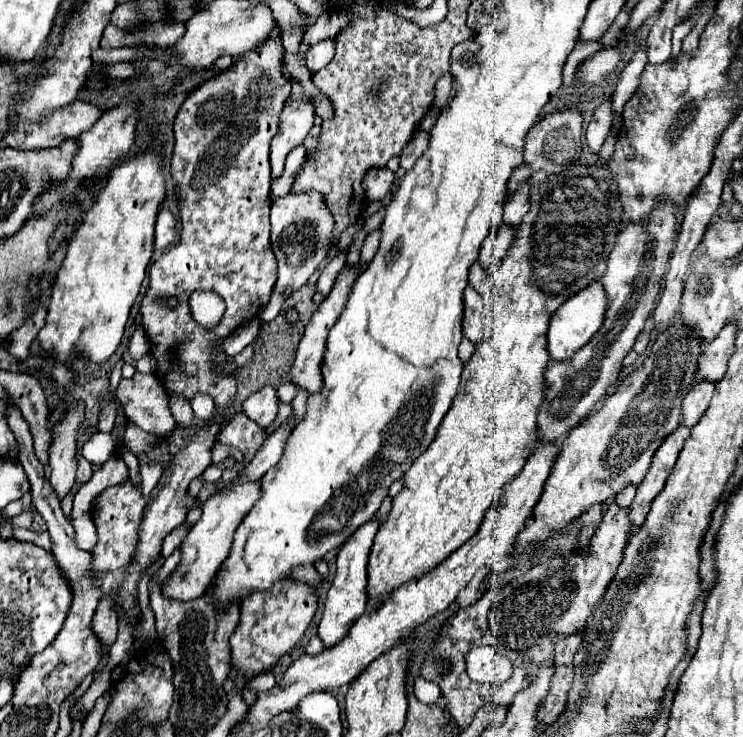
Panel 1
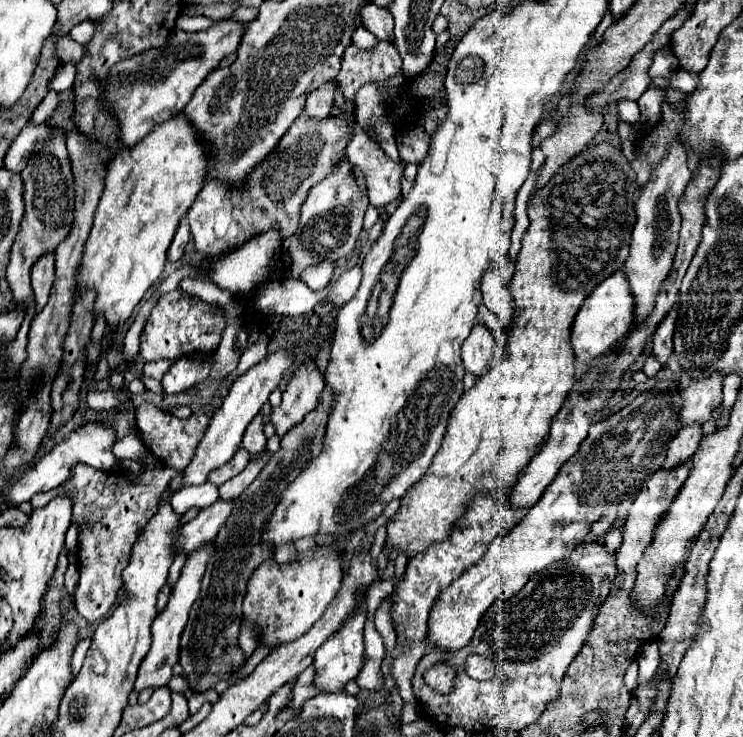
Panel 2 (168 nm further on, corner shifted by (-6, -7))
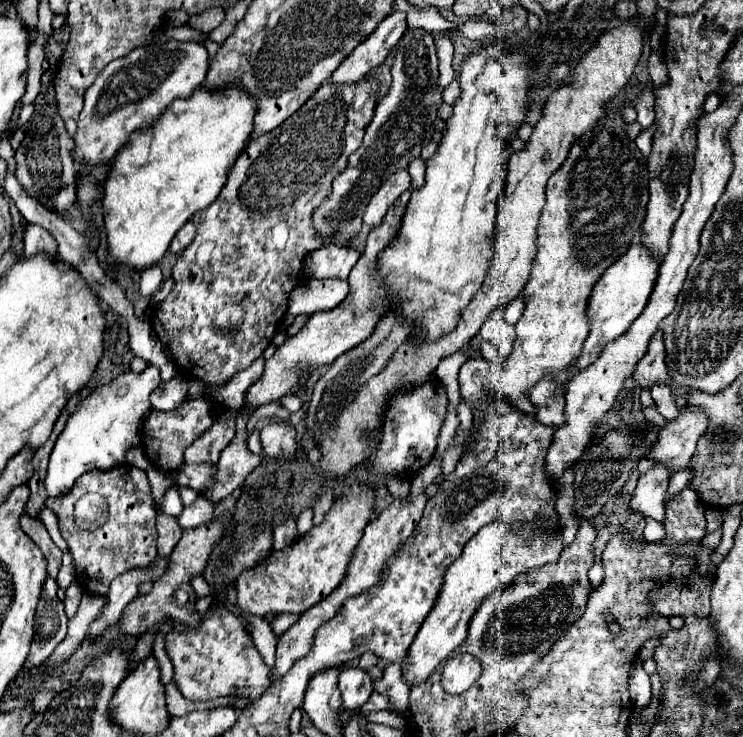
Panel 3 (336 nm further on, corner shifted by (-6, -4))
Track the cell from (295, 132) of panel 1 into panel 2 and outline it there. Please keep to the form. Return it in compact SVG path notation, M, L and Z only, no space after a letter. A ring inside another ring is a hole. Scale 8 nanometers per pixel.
M328 81L320 85L316 91L308 95L304 115L314 117L314 119L326 119L330 115L330 109L334 107L334 93L338 91L336 81Z

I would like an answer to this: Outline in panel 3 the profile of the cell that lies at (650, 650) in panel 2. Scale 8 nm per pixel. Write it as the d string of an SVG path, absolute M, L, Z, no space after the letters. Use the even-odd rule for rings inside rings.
M634 664L630 672L630 696L634 706L640 710L648 706L652 692L650 692L650 676L644 672L642 664Z

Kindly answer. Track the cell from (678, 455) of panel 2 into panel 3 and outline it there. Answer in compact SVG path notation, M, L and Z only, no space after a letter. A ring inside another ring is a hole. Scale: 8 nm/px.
M654 464L646 474L638 478L638 486L630 500L630 508L642 516L650 516L658 522L664 518L664 498L670 486L672 472L666 464Z

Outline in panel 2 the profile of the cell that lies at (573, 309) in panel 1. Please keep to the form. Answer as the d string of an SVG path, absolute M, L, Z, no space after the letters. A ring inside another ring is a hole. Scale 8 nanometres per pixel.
M616 271L614 275L610 275L608 279L604 279L604 283L600 283L600 287L596 287L592 291L592 295L584 301L584 305L580 307L574 325L572 325L572 347L576 351L576 367L578 367L578 375L582 375L582 371L600 355L608 353L612 347L616 347L620 343L620 339L626 337L626 333L632 327L634 321L634 295L630 289L630 283L624 275L624 271Z

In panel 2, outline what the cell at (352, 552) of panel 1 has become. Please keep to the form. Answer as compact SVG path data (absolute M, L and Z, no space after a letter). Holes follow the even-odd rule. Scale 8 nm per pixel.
M366 609L356 611L346 625L332 635L318 651L314 657L314 667L316 667L316 675L314 675L314 685L322 691L322 693L340 693L344 689L344 685L352 679L356 679L356 675L360 673L360 669L364 667L366 661L366 649L364 649L364 623L366 623Z

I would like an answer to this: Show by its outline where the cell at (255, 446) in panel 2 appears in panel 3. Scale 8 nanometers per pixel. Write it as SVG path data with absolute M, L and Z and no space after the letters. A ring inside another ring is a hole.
M234 436L234 440L224 448L218 460L218 478L210 486L210 490L204 490L206 496L210 492L210 498L214 502L220 502L224 496L240 488L246 476L262 462L260 454L250 452L246 438L248 436Z

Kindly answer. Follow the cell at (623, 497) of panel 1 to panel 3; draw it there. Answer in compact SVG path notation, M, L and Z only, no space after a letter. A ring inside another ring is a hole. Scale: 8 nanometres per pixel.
M595 561L593 563L593 566L588 572L588 577L590 583L592 584L592 589L596 588L602 582L603 575L604 575L604 568L602 562Z

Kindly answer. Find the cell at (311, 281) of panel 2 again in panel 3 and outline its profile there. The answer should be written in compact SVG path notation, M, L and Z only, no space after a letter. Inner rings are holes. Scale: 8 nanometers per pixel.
M328 244L308 254L304 266L310 278L348 278L350 270L358 262L360 254L356 248Z

